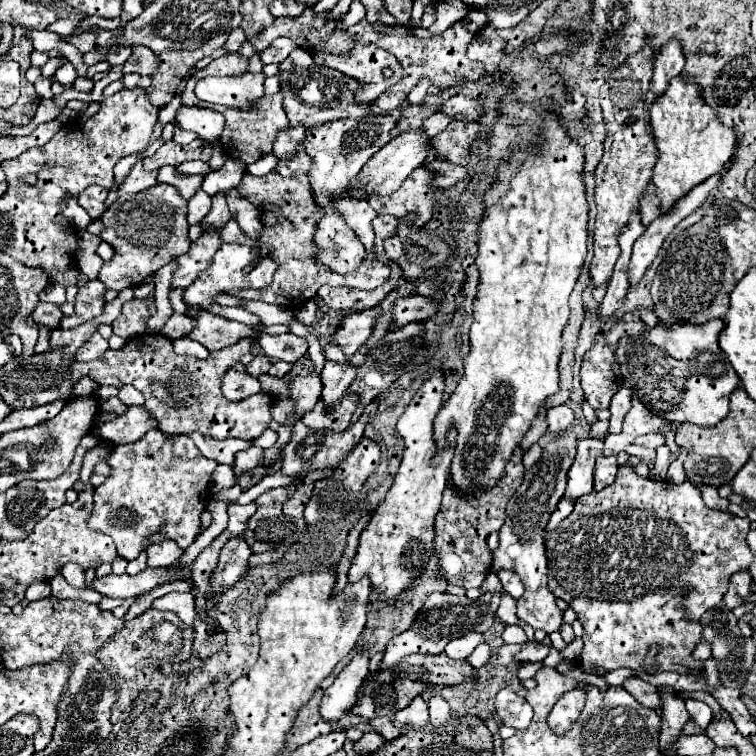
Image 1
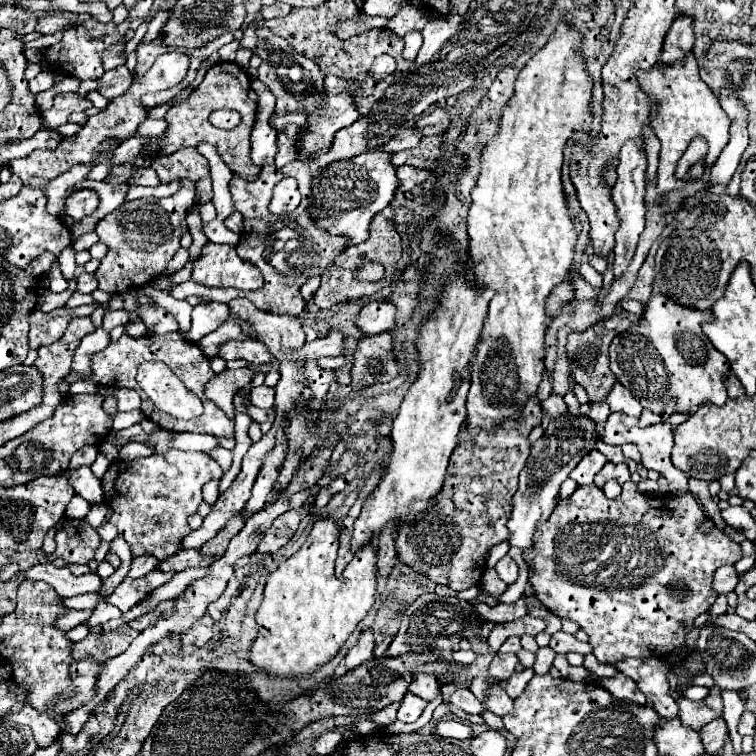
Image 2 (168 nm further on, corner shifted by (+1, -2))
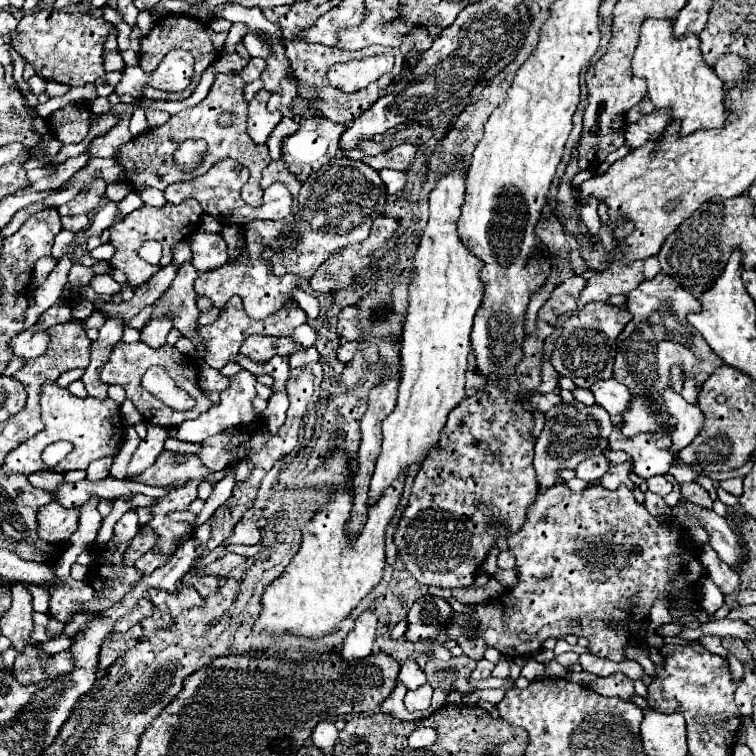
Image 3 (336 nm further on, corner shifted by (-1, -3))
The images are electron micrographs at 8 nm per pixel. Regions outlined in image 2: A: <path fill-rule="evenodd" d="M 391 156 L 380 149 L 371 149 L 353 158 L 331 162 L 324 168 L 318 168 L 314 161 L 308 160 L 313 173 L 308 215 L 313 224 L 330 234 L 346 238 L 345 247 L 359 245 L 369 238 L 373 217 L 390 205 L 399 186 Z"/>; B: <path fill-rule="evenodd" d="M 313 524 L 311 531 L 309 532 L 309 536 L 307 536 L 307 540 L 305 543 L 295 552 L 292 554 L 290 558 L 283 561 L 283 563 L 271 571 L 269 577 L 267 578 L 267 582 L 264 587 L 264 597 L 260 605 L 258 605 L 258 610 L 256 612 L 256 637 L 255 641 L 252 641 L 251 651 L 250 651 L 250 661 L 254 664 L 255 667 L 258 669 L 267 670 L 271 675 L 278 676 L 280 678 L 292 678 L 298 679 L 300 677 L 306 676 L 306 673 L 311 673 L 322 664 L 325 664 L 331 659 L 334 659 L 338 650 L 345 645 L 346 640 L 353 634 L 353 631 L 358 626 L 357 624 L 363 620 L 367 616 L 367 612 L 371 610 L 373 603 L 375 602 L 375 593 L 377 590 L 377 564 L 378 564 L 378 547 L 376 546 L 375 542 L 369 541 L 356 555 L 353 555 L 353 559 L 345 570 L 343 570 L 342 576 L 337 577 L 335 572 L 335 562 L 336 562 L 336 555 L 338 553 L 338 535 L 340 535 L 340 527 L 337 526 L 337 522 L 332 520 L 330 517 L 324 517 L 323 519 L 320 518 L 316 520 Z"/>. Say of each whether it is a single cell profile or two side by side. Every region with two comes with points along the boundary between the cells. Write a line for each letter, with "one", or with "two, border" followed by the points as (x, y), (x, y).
A: one
B: one

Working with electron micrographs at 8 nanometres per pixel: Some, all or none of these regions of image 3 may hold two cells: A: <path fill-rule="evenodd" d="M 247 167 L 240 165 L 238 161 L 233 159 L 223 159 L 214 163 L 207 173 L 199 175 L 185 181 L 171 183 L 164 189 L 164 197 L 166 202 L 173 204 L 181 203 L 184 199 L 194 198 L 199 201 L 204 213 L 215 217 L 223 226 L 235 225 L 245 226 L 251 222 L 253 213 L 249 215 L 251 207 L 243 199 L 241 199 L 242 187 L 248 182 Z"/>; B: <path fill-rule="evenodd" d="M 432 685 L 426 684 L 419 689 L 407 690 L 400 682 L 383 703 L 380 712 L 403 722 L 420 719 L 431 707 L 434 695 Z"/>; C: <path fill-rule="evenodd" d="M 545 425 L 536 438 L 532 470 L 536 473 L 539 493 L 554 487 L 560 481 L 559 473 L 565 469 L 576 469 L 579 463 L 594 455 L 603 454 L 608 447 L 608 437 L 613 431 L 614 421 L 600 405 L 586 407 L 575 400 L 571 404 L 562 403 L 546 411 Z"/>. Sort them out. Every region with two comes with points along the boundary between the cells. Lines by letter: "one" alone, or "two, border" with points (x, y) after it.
A: one
B: two, border (407, 690), (404, 694), (404, 705), (410, 711), (420, 716)
C: one

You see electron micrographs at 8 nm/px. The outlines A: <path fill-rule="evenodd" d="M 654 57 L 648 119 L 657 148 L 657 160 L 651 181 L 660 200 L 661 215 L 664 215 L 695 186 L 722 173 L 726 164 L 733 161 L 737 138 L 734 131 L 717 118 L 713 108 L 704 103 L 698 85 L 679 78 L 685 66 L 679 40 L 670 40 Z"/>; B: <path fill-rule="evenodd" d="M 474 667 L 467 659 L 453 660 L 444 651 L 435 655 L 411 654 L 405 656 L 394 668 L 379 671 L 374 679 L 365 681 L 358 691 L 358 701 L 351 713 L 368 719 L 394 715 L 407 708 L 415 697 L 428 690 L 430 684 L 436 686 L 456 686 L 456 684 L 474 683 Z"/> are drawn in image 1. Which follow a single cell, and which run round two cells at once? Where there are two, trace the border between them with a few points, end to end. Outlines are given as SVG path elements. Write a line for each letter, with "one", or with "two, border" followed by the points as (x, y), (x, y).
A: two, border (678, 77), (676, 76), (660, 95), (650, 102)
B: one

